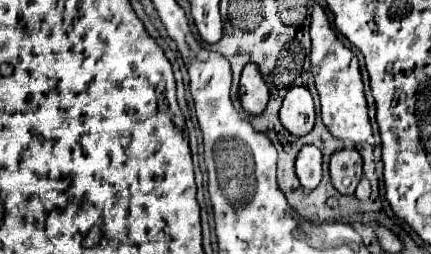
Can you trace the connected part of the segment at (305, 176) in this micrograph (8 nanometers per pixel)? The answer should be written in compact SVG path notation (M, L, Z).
M305 145L295 159L295 173L303 189L311 191L321 181L321 151L313 145Z

